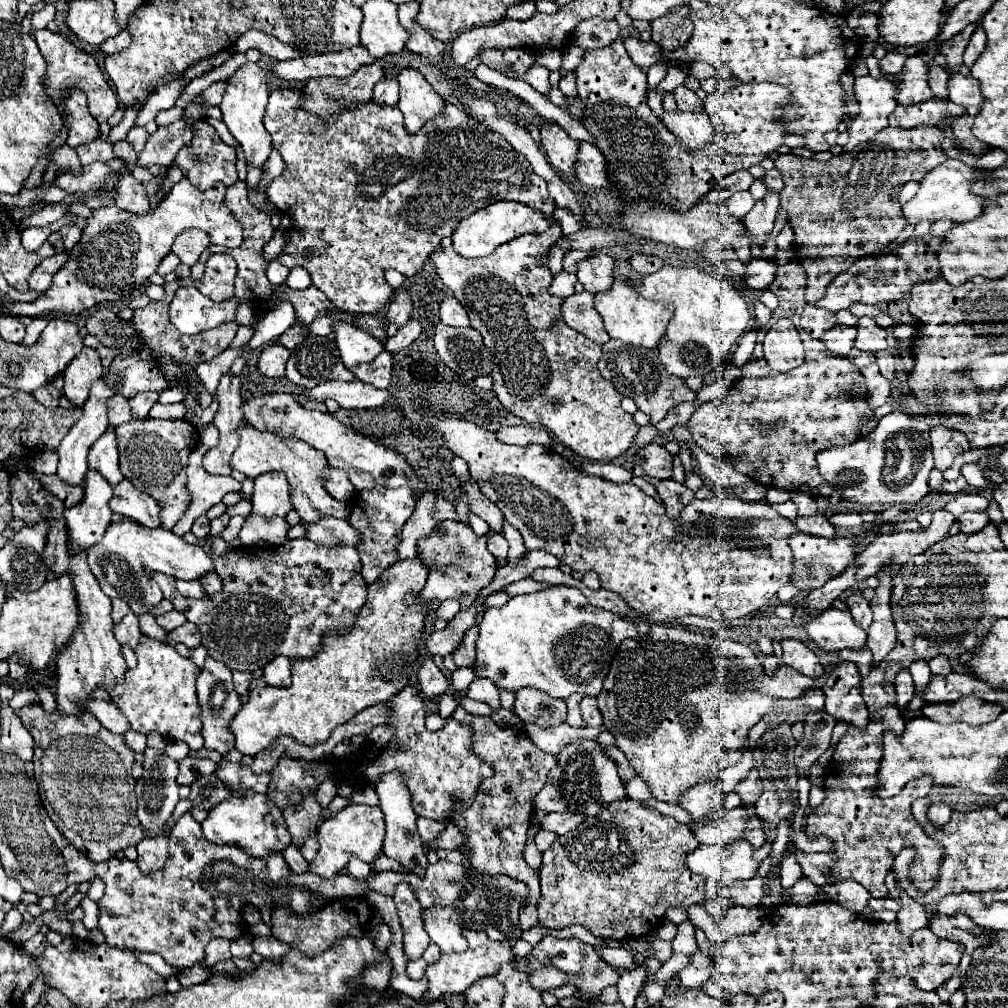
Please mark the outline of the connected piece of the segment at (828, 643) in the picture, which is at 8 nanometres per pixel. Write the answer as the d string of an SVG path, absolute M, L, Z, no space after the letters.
M827 608L817 616L809 616L801 622L807 636L825 652L839 652L843 648L861 650L867 632L853 622L849 610Z

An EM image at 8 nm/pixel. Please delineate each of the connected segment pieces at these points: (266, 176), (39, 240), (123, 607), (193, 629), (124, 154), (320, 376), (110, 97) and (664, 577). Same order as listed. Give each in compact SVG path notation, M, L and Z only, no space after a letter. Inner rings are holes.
M273 150L271 156L269 156L269 160L267 160L267 164L263 166L263 174L261 174L259 190L265 190L265 186L267 186L273 178L277 178L281 172L283 172L283 160L281 160L281 156Z
M71 214L63 216L61 220L57 220L57 222L53 222L53 224L47 224L47 226L25 228L23 234L21 234L21 242L25 244L27 250L37 250L37 248L39 248L39 246L49 238L49 234L59 232L59 230L61 230L63 226L67 226L67 224L75 224L75 220L73 220Z
M113 598L113 604L111 606L113 606L113 620L115 622L119 622L125 614L131 612L131 608L127 606L127 602L123 602L121 598Z
M185 622L183 626L179 626L179 628L175 628L173 632L169 632L167 634L167 640L165 640L167 644L179 644L179 642L183 642L185 646L189 646L189 648L197 648L199 646L199 642L201 642L201 632L197 630L197 626L195 624L191 624L191 622Z
M117 142L117 144L113 146L113 152L115 152L117 158L121 158L121 160L125 162L127 170L131 170L130 160L135 160L135 158L137 158L137 154L135 154L135 150L131 148L131 145L127 144L127 142ZM127 160L129 160L128 163Z
M329 334L327 338L309 336L291 350L291 358L287 360L287 380L311 388L327 380L351 382L355 376L343 366L337 344Z
M39 30L33 34L45 62L47 62L47 74L43 80L45 86L45 94L53 100L53 104L61 110L61 100L73 90L79 88L89 102L89 112L93 114L93 118L97 118L97 122L107 122L107 118L117 110L119 102L115 92L109 88L107 80L103 78L95 58L79 48L75 48L71 42L67 42L61 34L53 34L51 30Z
M425 412L423 414L425 422L433 426L433 430L445 440L447 448L453 450L453 454L461 456L467 464L469 464L469 470L471 470L471 476L473 480L477 482L477 486L481 488L481 492L495 504L499 504L499 510L503 510L505 518L509 524L513 524L523 540L525 540L525 546L527 550L545 550L549 554L555 554L561 564L567 564L571 566L571 570L577 570L577 572L597 572L599 574L599 580L601 580L601 586L605 590L613 590L617 594L621 594L625 598L625 602L633 608L633 610L639 610L639 612L645 612L647 618L655 624L665 624L669 622L671 618L677 618L677 616L689 616L689 614L695 614L695 616L703 616L703 618L713 618L713 620L719 620L721 627L728 626L750 626L761 625L766 622L765 617L770 613L775 613L775 608L780 601L777 598L777 590L785 584L791 584L791 570L793 570L793 558L791 558L791 548L787 544L787 538L791 534L797 532L797 526L793 522L789 522L787 518L779 516L773 506L769 504L761 504L761 502L743 502L739 498L711 498L711 500L693 500L689 506L683 508L681 516L671 520L667 514L665 514L665 508L663 504L659 504L655 498L643 494L635 484L615 484L615 482L607 482L603 478L597 478L597 476L589 476L589 474L583 474L581 470L577 470L575 466L571 466L571 462L567 458L563 458L561 454L557 454L553 448L545 448L545 446L539 446L539 444L531 444L531 446L507 446L507 444L501 444L497 442L497 436L475 426L473 422L467 422L467 420L457 420L457 418L449 418L445 414L429 414Z

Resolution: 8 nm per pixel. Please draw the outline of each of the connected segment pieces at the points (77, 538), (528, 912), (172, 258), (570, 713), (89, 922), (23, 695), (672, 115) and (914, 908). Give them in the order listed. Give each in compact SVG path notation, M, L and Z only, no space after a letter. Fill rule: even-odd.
M87 470L83 492L83 502L79 502L79 506L65 508L63 512L69 532L69 550L73 554L79 550L89 550L93 544L97 544L103 538L113 516L109 508L113 486L97 470Z
M461 706L453 712L453 718L461 724L470 724L475 731L475 737L472 737L473 752L493 767L493 776L481 782L473 806L467 810L461 808L461 812L455 814L455 824L459 824L467 836L463 844L463 850L469 852L467 866L481 874L507 874L529 886L529 896L521 906L521 928L529 930L531 926L539 924L539 872L525 862L523 848L527 842L527 830L531 826L531 802L545 786L547 774L557 766L557 760L555 756L539 750L523 730L501 728L487 716L469 714Z
M171 252L171 254L167 254L167 258L163 258L163 262L159 262L159 274L163 276L163 274L169 274L169 272L173 272L177 266L179 266L181 262L179 262L179 258Z
M573 694L571 698L567 698L567 718L565 722L573 728L583 728L583 718L581 718L581 710L579 710L579 702L581 702L581 694Z
M85 898L85 900L81 902L81 908L83 908L83 912L85 912L83 924L85 924L89 930L97 928L97 926L99 926L99 906L97 906L97 902L93 902L91 898Z
M23 688L23 690L17 690L17 692L15 692L15 696L11 698L9 706L13 706L13 710L17 710L19 706L33 704L33 702L39 702L39 700L37 700L37 692L31 690L31 688Z
M665 112L663 122L671 132L675 132L679 146L687 152L695 152L711 144L715 128L711 126L707 112Z
M897 886L899 894L901 894L901 910L897 912L897 924L899 924L899 932L907 938L911 938L917 930L927 928L929 926L929 916L927 910L917 902L911 900L899 886Z

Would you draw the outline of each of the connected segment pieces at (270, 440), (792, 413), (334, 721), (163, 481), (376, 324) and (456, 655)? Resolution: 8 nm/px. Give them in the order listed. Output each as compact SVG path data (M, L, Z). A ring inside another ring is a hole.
M253 426L241 428L239 436L241 436L241 442L229 462L231 468L243 472L251 480L265 472L283 472L293 488L291 492L293 508L299 512L303 522L317 522L323 516L349 518L351 506L347 502L339 502L331 498L331 494L323 490L323 478L327 478L325 470L329 470L327 460L323 458L323 452L317 452L315 448L307 446L305 442L297 442L295 438L279 438L269 432L259 432Z
M802 330L800 338L803 340L805 353L807 356L811 355L811 359L807 358L804 365L785 374L766 376L770 374L770 370L764 360L747 362L741 368L744 377L734 383L731 392L725 398L721 398L717 402L705 402L691 414L689 432L691 432L693 440L705 452L709 452L713 456L721 456L725 462L729 462L741 474L745 474L747 478L751 478L763 486L783 488L789 492L805 492L809 496L825 496L825 494L829 494L831 488L823 482L814 454L817 454L817 450L827 450L831 446L851 444L855 430L859 426L867 424L867 418L863 418L863 412L869 410L872 420L873 410L869 407L863 392L864 378L849 358L833 356L826 348L823 336L820 339L813 339ZM850 387L854 387L857 391L854 396L848 396L846 393ZM765 426L769 426L769 434L763 436L761 428Z
M407 558L391 564L383 570L383 578L369 586L369 596L355 618L355 626L347 634L327 634L323 640L323 650L315 654L315 658L295 658L293 666L293 684L289 688L257 688L249 694L249 702L241 706L239 714L231 720L231 732L235 734L235 748L241 754L255 756L263 752L277 736L291 736L301 744L315 746L317 742L325 742L335 726L345 724L357 712L387 702L393 694L397 694L403 686L407 686L409 678L419 668L419 650L417 642L421 638L425 618L429 614L429 602L421 596L421 590L427 582L429 568L419 558ZM405 596L413 598L413 604L405 602Z
M137 420L119 424L115 428L117 442L119 442L119 456L121 456L121 472L123 476L133 482L135 488L147 492L161 504L163 528L171 530L177 520L185 514L189 506L189 492L187 492L187 476L185 468L189 462L191 450L199 442L199 434L187 420Z
M357 316L355 318L355 324L359 326L359 328L363 328L365 332L369 332L369 334L373 334L375 338L385 338L387 334L385 334L385 330L383 330L383 322L379 322L377 318L373 318L373 316Z
M473 626L465 638L463 638L463 644L459 648L453 650L453 660L455 664L461 668L461 666L473 666L475 662L475 640L477 640L477 626Z

